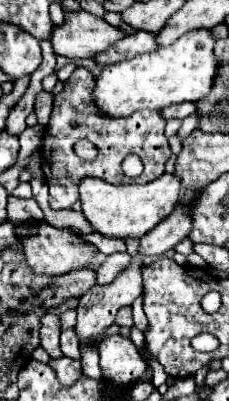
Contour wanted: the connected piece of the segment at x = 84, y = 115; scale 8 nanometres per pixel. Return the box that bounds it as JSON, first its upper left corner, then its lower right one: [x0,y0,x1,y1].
[40,67,172,209]

